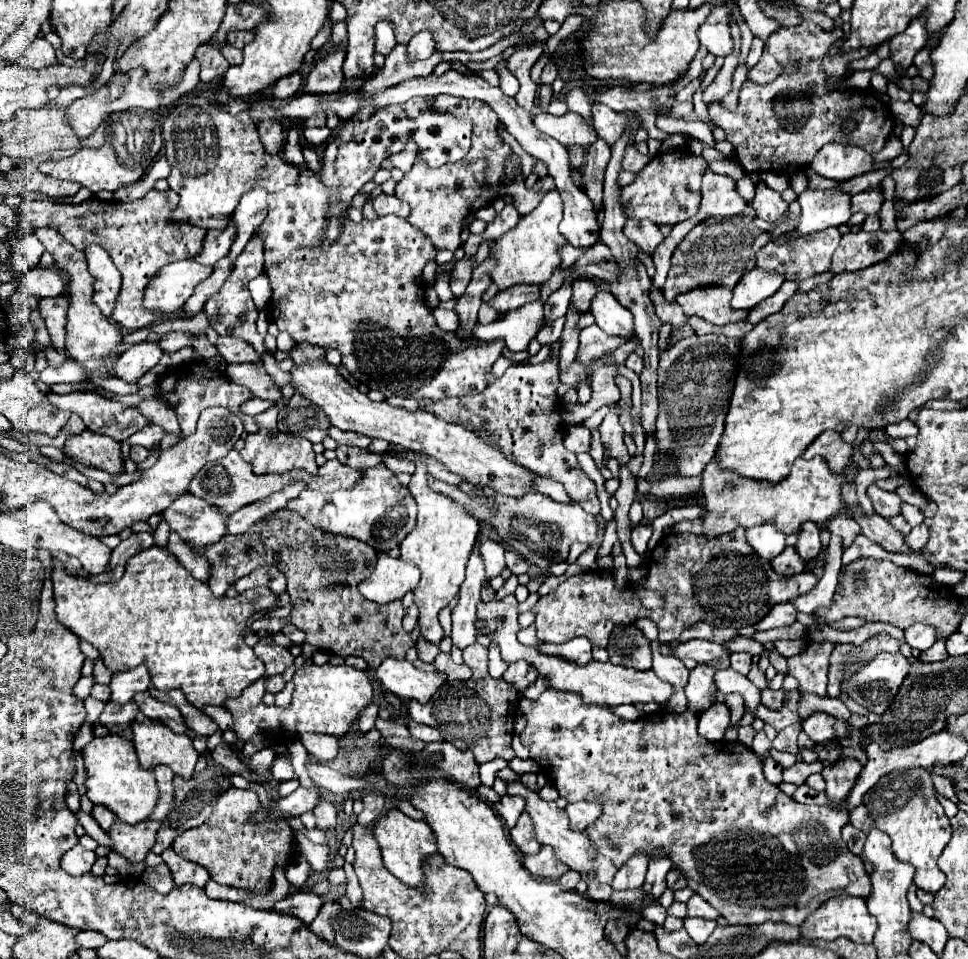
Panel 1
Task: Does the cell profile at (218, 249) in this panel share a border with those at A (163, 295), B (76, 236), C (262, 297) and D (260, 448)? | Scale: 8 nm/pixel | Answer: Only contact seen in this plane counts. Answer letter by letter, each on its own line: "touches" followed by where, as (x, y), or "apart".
A: touches (203, 263)
B: touches (202, 248)
C: apart
D: apart

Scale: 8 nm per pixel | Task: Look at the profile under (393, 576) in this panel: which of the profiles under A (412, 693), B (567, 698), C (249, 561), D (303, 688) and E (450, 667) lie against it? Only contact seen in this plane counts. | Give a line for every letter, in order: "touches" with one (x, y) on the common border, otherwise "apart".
A: apart
B: apart
C: touches (365, 579)
D: apart
E: apart

